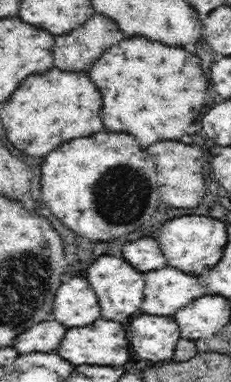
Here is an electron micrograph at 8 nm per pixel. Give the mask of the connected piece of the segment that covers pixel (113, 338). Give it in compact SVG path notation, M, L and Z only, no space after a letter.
M97 319L85 327L73 327L61 341L59 355L73 365L123 365L129 359L125 327Z

